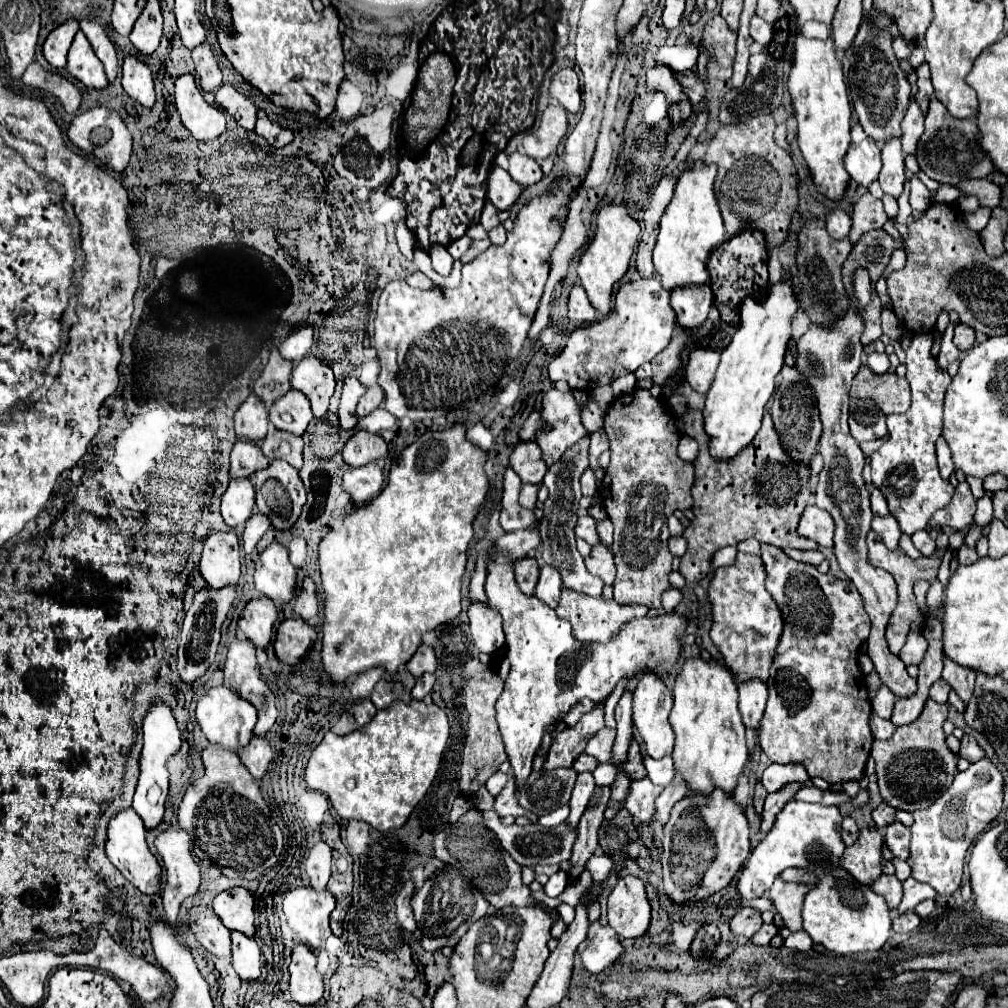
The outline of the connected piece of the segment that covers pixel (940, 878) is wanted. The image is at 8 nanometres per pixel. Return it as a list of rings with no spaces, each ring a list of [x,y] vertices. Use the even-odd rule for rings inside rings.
[[[982,758],[974,762],[968,770],[958,772],[950,790],[946,790],[946,794],[942,794],[942,798],[938,798],[934,806],[914,812],[914,824],[910,826],[910,832],[912,832],[910,856],[906,860],[912,868],[912,876],[918,882],[930,884],[940,896],[952,896],[962,882],[962,866],[964,866],[966,850],[972,846],[978,834],[982,834],[998,818],[1002,810],[1002,802],[1004,802],[1004,776],[996,768],[996,764],[992,764],[988,758]]]

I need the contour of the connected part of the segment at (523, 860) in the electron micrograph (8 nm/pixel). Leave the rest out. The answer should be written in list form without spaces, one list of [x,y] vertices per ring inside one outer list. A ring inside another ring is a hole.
[[[488,810],[488,812],[482,812],[482,820],[486,826],[490,826],[502,848],[520,864],[520,866],[538,866],[538,864],[558,864],[562,860],[570,860],[572,856],[572,848],[574,848],[574,842],[576,842],[576,836],[578,836],[578,830],[572,828],[568,822],[562,822],[554,828],[546,828],[546,826],[540,826],[540,824],[528,824],[528,826],[518,826],[518,824],[512,824],[512,826],[502,826],[500,824],[500,818],[494,810]]]

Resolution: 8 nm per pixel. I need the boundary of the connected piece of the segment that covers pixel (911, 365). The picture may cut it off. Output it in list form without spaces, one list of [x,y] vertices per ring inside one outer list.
[[[932,334],[912,338],[910,348],[906,350],[906,380],[912,388],[912,406],[904,414],[886,416],[890,440],[870,456],[872,484],[884,494],[890,514],[898,520],[900,530],[908,536],[924,530],[932,514],[948,506],[954,496],[954,486],[948,480],[942,480],[938,472],[934,452],[934,444],[942,432],[944,392],[952,378],[948,372],[938,370],[936,358],[930,354],[930,346]]]

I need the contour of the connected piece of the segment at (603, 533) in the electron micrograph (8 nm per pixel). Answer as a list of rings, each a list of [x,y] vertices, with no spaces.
[[[608,518],[596,520],[596,530],[598,530],[598,536],[600,536],[602,544],[610,546],[612,544],[612,522]]]

